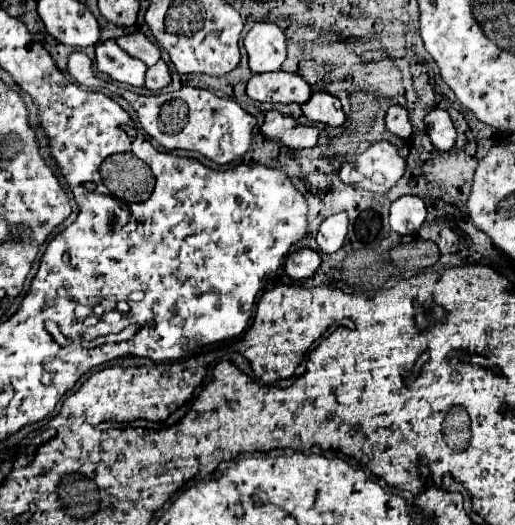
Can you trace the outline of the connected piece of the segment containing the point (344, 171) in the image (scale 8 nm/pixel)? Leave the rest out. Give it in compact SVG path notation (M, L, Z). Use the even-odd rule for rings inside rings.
M382 140L374 142L354 162L342 164L338 174L344 184L384 194L398 182L404 168L406 160L398 156L396 146Z

